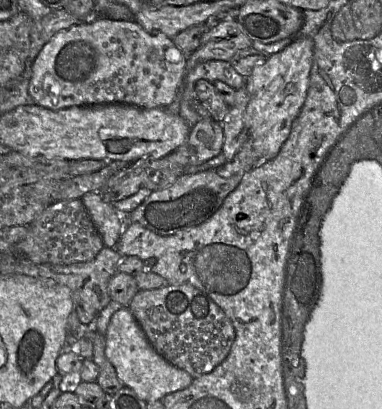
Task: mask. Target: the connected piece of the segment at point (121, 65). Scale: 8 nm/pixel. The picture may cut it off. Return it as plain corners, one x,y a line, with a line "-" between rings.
102,16
61,30
44,44
31,66
28,91
37,105
51,110
112,103
148,109
166,108
173,102
186,76
186,56
164,34
151,34
133,20

